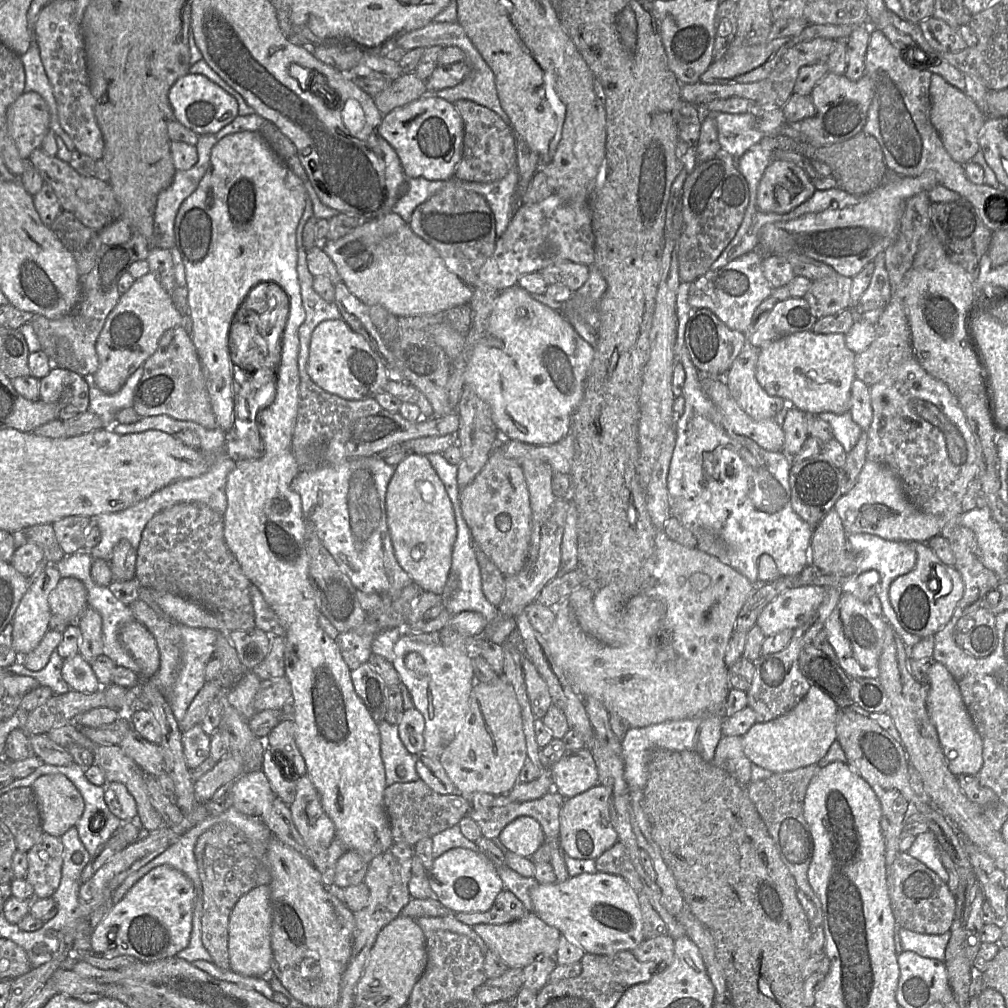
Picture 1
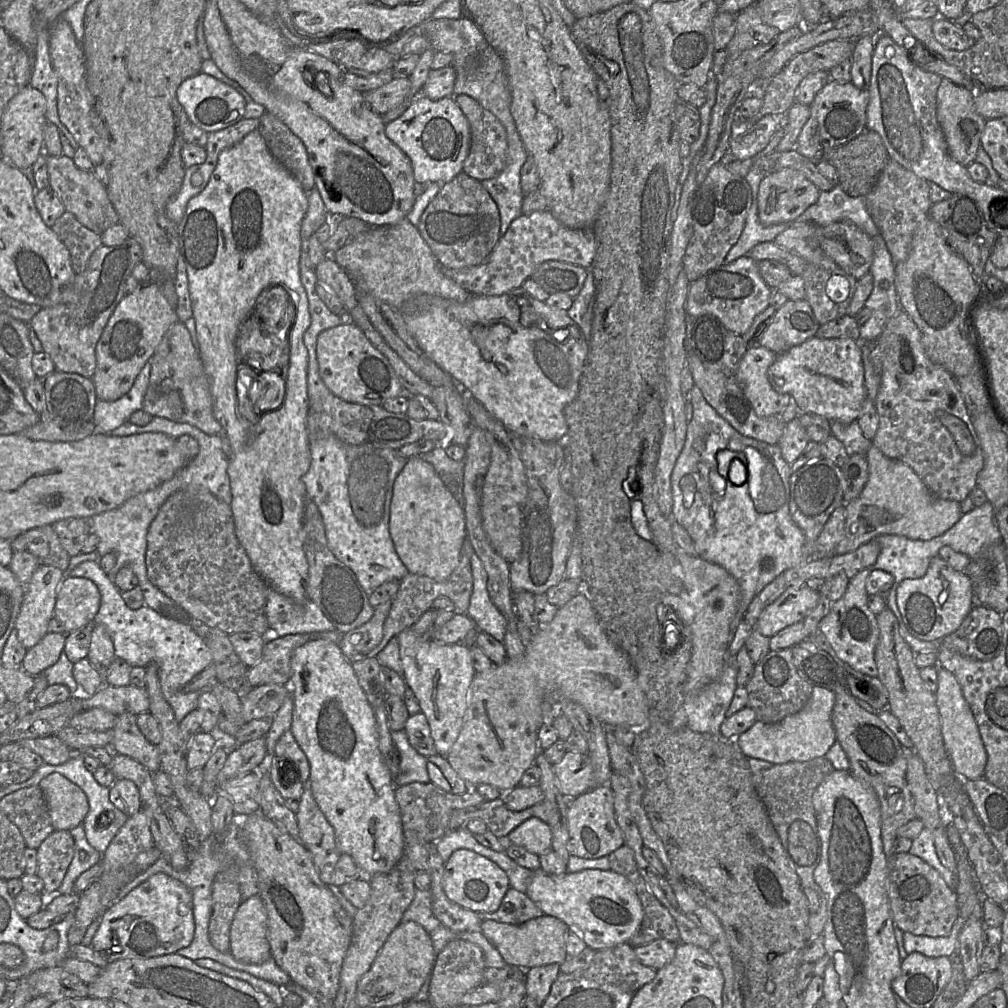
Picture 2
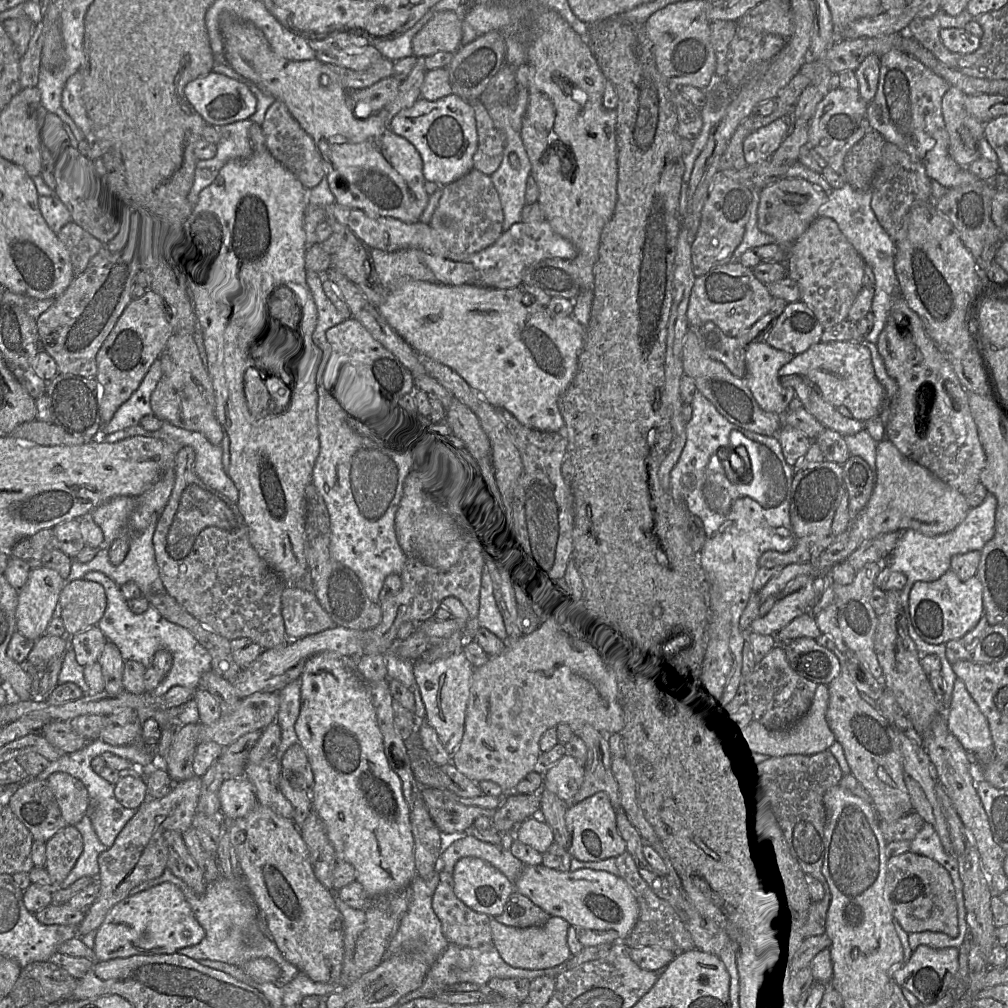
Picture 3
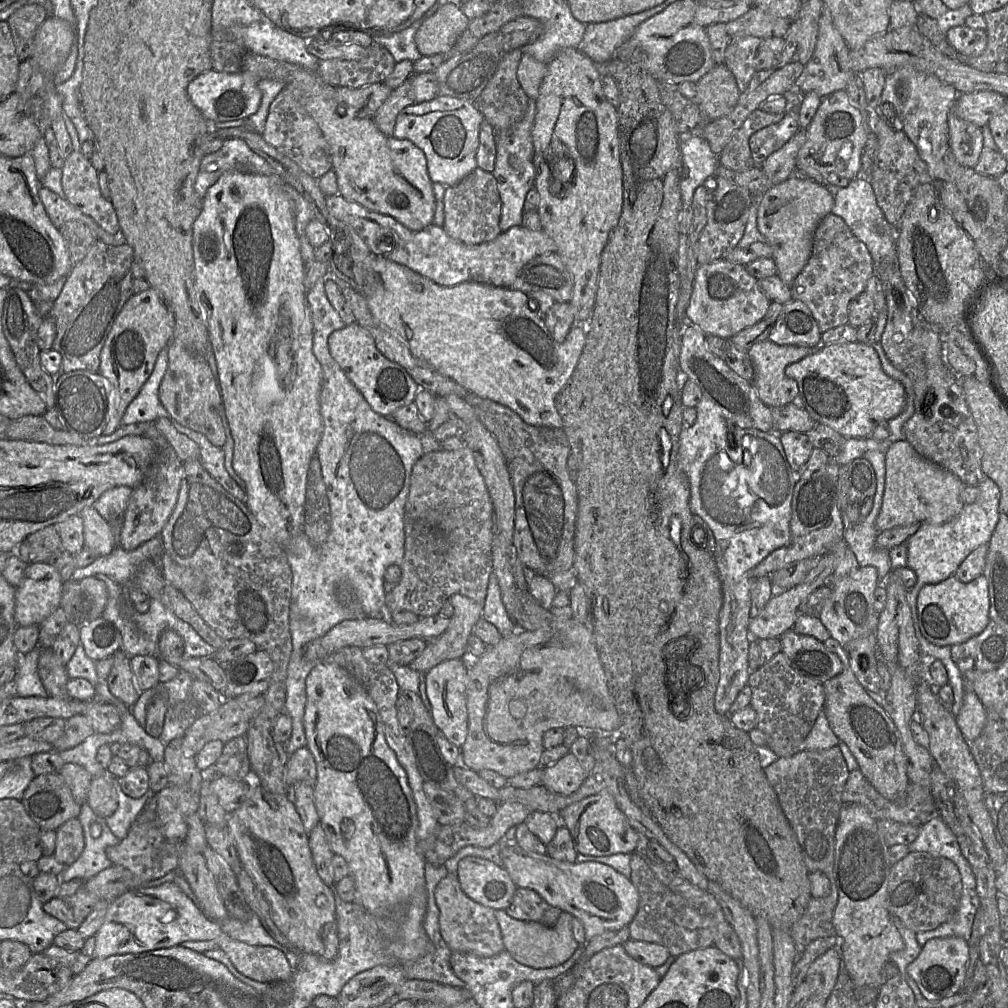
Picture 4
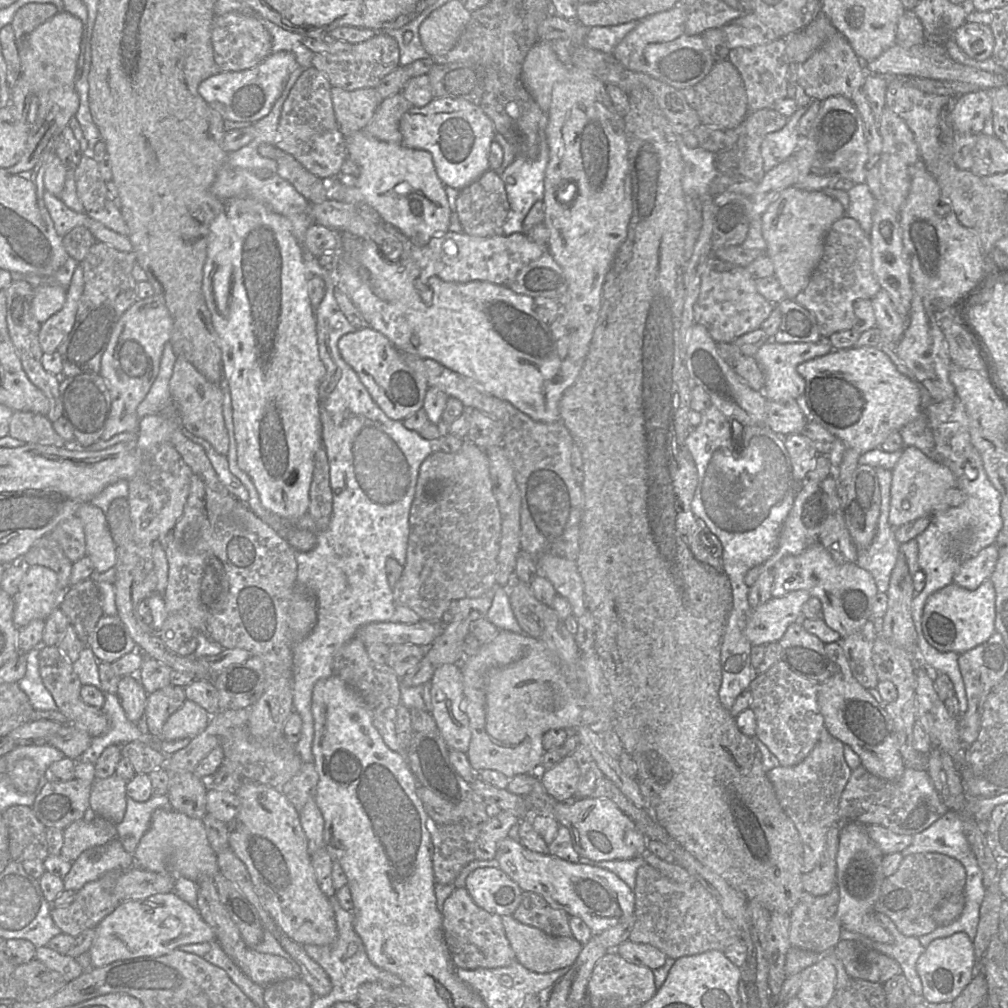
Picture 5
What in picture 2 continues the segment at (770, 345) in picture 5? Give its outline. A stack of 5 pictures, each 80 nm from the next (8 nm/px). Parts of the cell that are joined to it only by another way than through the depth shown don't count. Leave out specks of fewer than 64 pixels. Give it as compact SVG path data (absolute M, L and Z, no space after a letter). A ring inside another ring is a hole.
M751 345L733 376L759 417L779 416L791 401L789 394L776 392L767 377L777 355L765 347Z

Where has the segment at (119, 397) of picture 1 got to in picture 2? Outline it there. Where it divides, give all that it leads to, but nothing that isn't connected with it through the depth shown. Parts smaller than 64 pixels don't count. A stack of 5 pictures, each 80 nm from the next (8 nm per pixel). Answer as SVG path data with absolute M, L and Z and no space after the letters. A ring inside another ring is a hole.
M147 362L137 375L131 389L115 401L97 399L93 422L96 432L111 433L128 422L131 414L142 410L143 398L149 383L151 364Z

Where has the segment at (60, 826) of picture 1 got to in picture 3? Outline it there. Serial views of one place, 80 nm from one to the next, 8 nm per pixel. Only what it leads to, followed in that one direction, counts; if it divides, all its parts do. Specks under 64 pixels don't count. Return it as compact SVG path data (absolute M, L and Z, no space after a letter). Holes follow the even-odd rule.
M55 772L46 779L67 826L74 826L89 811L89 796L84 784L66 772Z

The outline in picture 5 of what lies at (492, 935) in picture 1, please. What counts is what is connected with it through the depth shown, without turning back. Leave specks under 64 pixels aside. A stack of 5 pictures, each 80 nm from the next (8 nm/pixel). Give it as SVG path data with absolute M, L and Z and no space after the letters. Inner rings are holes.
M501 916L501 921L516 960L525 968L537 973L548 973L571 967L583 947L573 936L551 936L538 928L517 921L512 916Z

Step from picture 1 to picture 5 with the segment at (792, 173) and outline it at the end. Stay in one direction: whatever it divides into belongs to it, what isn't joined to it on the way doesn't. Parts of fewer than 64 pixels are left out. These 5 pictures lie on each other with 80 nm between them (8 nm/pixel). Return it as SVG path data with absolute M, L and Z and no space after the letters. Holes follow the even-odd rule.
M790 186L781 191L761 216L762 236L766 242L766 255L774 266L774 276L778 279L788 299L795 297L804 290L818 266L824 253L825 237L835 221L845 216L842 204L823 193L808 191Z

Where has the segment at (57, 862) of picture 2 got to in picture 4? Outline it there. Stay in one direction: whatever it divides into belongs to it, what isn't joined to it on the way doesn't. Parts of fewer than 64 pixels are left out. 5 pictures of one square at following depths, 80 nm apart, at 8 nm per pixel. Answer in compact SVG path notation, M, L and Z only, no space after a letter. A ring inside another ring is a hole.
M71 819L56 831L53 857L65 867L72 865L84 849L84 833L79 820Z

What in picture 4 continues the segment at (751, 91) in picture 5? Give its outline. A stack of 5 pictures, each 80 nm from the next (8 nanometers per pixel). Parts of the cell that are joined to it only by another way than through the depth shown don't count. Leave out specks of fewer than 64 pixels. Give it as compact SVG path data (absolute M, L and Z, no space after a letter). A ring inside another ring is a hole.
M733 37L726 47L725 65L733 73L740 92L747 89L753 75L775 67L784 49L782 37Z

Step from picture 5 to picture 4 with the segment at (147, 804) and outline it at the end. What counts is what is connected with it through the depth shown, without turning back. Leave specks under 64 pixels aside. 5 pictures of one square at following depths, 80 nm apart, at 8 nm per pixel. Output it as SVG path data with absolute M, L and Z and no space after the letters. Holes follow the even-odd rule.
M116 780L118 794L118 808L116 812L104 820L114 838L124 839L131 826L139 819L146 805L153 800L154 795L148 792L139 799L132 799L125 795L119 788L119 780Z

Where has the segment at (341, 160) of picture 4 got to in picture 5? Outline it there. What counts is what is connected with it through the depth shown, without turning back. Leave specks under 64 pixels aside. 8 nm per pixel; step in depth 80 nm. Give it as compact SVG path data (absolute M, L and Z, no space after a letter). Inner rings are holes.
M363 130L345 137L346 157L355 162L360 175L355 187L367 205L386 223L403 233L414 245L425 246L432 237L449 231L451 209L445 185L438 177L429 152L403 144L377 140Z

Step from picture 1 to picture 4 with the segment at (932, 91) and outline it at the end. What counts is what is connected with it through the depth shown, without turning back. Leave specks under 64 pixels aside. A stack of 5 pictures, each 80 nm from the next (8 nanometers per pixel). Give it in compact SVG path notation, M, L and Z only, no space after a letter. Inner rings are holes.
M954 107L948 115L949 145L962 166L973 168L983 149L982 129L963 120L954 113Z

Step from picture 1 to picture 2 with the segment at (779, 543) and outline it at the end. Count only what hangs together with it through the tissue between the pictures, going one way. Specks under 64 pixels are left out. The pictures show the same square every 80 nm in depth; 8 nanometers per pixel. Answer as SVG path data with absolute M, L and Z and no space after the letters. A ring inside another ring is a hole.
M693 386L689 396L689 403L692 406L692 418L687 422L686 426L686 436L684 446L675 462L673 470L670 475L671 482L671 493L672 493L672 508L670 518L681 525L689 534L691 539L694 542L695 554L700 558L718 564L725 568L739 583L741 591L741 602L738 608L738 611L731 623L731 635L735 633L737 626L744 619L744 614L751 604L752 600L756 596L756 587L760 574L762 573L762 561L765 558L771 558L774 560L775 566L773 569L776 569L776 577L778 577L784 571L803 565L806 560L805 555L805 542L806 538L803 531L794 521L790 513L790 477L792 474L791 465L789 465L784 458L782 457L781 449L778 445L770 445L764 442L760 442L753 438L749 438L740 434L735 430L724 418L722 418L704 399L701 391L697 386ZM736 452L742 452L745 455L745 460L741 461L745 466L746 470L746 481L741 485L735 485L731 480L728 479L728 471L730 463L733 460L739 460L736 457Z

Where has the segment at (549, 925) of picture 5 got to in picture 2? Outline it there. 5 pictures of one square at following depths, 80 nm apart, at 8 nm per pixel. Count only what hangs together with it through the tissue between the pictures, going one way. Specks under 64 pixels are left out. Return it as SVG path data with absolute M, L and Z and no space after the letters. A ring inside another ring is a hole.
M514 888L506 892L500 907L495 912L476 912L482 920L518 925L543 916L543 911L526 895Z

